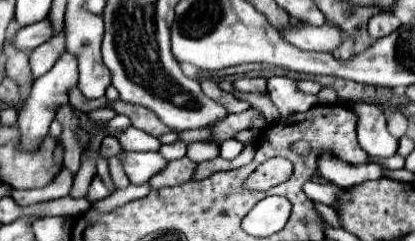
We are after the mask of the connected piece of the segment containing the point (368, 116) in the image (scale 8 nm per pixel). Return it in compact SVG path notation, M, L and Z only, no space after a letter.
M350 104L358 114L358 142L372 158L390 158L398 150L398 140L386 128L382 108L374 104Z

